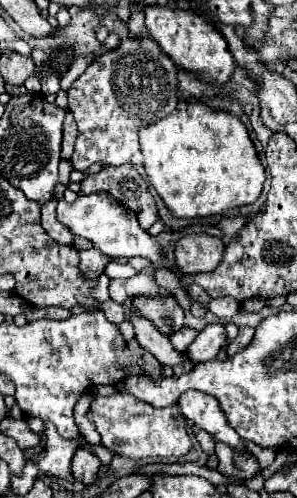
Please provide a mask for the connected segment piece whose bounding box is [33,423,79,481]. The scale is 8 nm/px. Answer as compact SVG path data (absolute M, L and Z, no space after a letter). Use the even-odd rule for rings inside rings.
M45 423L45 451L33 457L33 463L43 473L51 473L63 481L73 481L71 475L71 457L77 451L79 443L63 439L51 423Z

